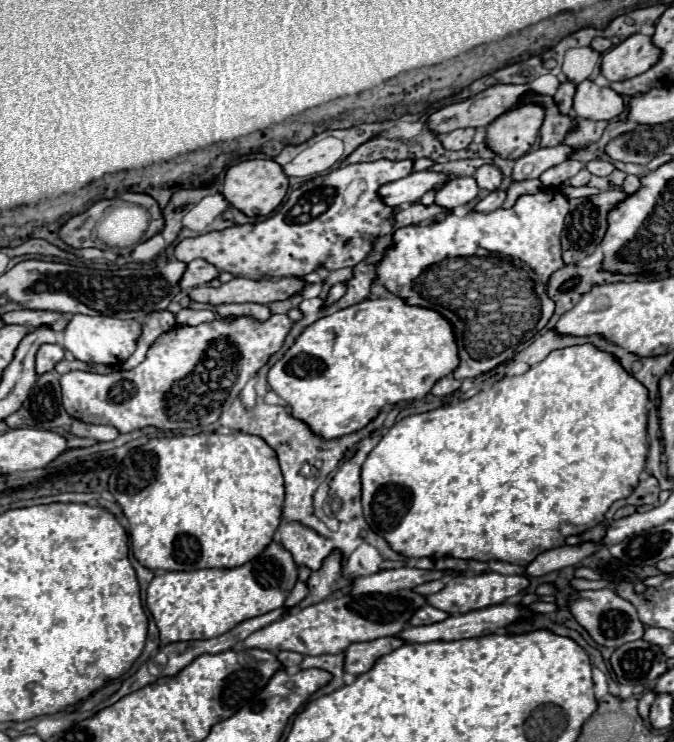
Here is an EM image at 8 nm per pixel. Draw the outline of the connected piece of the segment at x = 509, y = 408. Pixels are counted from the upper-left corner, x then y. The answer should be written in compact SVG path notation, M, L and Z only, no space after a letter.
M592 343L564 347L552 351L544 361L532 365L524 375L516 377L504 377L490 387L482 389L470 399L462 399L456 405L442 405L438 409L408 415L394 423L394 427L380 439L380 443L370 451L362 465L362 505L364 505L364 517L368 525L382 535L390 547L406 557L442 557L452 555L458 559L476 559L476 561L490 561L500 559L508 563L526 565L534 555L552 549L564 541L564 537L552 535L552 539L540 539L540 533L548 529L560 529L564 523L570 523L574 527L596 527L604 521L604 513L608 507L628 497L634 487L640 481L640 473L644 471L646 453L648 453L648 437L646 437L646 411L648 405L648 389L632 377L620 361L606 351L596 349Z

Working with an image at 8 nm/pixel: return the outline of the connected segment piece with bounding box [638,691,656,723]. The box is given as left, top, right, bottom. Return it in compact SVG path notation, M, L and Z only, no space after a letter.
M650 691L650 693L644 693L644 695L640 697L640 701L638 701L638 713L640 713L640 717L644 719L644 723L648 723L648 711L650 711L650 705L652 705L654 697L656 697L656 695Z

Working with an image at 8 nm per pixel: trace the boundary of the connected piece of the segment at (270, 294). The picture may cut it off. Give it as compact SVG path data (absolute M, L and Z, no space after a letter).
M234 277L220 287L192 287L188 291L192 301L206 303L206 305L220 305L220 303L272 303L272 301L286 301L292 295L304 289L306 281L300 277L282 277L278 281L272 279L244 279Z

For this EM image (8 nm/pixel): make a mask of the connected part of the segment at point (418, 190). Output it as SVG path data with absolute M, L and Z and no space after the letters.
M420 171L420 173L410 173L404 179L386 183L378 189L380 199L388 205L388 207L406 207L416 203L426 191L440 187L448 181L446 175L442 173L434 173L434 171Z

